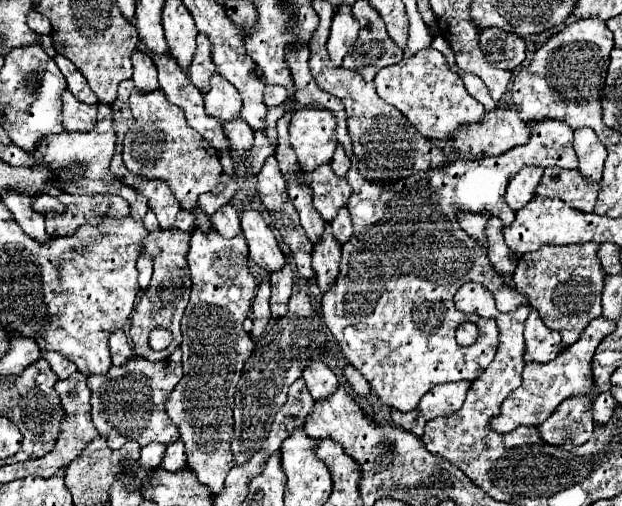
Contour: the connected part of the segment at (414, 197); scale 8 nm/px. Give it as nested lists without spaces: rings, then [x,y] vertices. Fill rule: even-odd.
[[[532,121],[530,139],[522,147],[514,147],[498,157],[482,157],[470,161],[454,161],[442,169],[430,169],[426,173],[416,173],[394,185],[380,185],[364,181],[358,173],[358,161],[352,157],[352,169],[348,171],[348,183],[352,185],[352,197],[348,201],[348,211],[354,223],[354,235],[342,245],[340,275],[332,289],[322,299],[324,321],[338,341],[344,357],[352,367],[356,367],[366,381],[372,385],[382,403],[392,405],[400,411],[410,411],[418,407],[418,401],[434,385],[450,381],[474,381],[492,363],[498,345],[498,325],[494,319],[480,319],[478,315],[464,315],[454,307],[454,293],[468,281],[488,287],[494,295],[498,311],[514,311],[518,305],[528,303],[526,297],[504,285],[502,277],[492,269],[482,247],[458,245],[458,221],[456,211],[490,211],[494,217],[502,219],[504,225],[514,221],[514,211],[506,205],[506,187],[510,177],[518,173],[524,165],[528,167],[552,167],[576,169],[578,159],[572,147],[574,131],[562,121]],[[472,321],[478,325],[478,339],[474,345],[462,347],[456,343],[456,327],[460,323]]]

